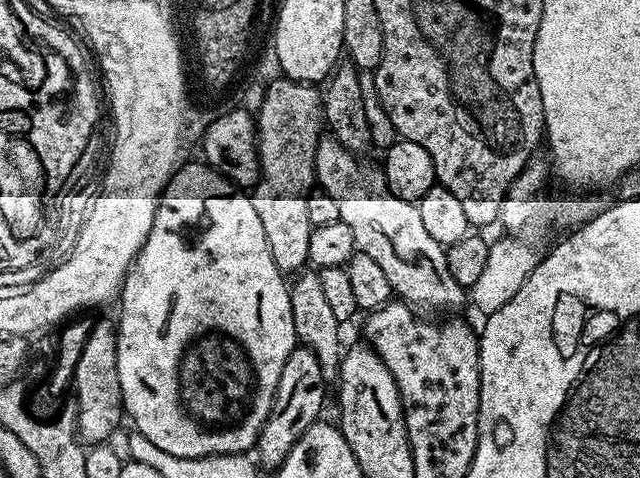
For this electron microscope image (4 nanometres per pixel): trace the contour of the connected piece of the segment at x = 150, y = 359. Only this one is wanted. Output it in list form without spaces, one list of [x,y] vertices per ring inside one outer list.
[[[197,161],[190,162],[187,166],[179,165],[162,189],[152,228],[140,252],[135,256],[134,263],[126,271],[126,277],[122,279],[122,315],[116,318],[116,368],[125,413],[134,421],[133,429],[147,437],[156,448],[181,458],[207,458],[213,454],[245,454],[253,451],[273,408],[281,369],[296,347],[288,282],[282,271],[276,268],[272,252],[268,252],[268,240],[264,240],[264,227],[260,225],[260,216],[256,216],[253,197],[228,181],[223,174],[210,169],[205,161]]]

